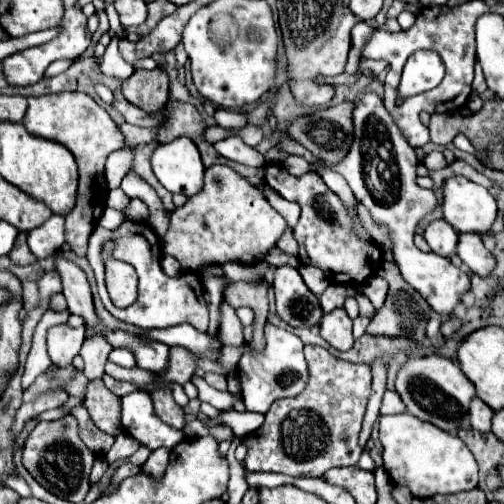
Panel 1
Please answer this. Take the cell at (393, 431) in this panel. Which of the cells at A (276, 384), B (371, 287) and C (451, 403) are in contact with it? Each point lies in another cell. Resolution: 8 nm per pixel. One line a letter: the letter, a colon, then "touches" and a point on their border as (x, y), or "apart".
A: apart
B: apart
C: touches (431, 423)

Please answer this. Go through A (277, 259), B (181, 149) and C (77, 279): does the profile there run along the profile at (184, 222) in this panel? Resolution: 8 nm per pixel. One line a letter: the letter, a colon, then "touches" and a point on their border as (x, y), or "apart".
A: touches (267, 251)
B: touches (201, 185)
C: apart

